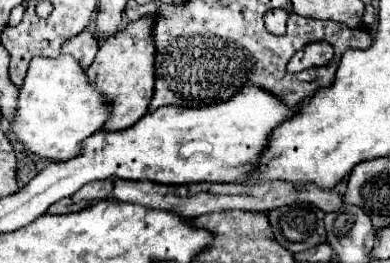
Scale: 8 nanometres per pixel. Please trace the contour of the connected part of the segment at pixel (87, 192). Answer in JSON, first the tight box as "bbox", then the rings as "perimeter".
{"bbox":[72,180,112,202],"perimeter":[[[96,180],[82,186],[76,194],[72,194],[72,202],[88,202],[88,200],[106,200],[112,196],[112,182],[110,180]]]}

